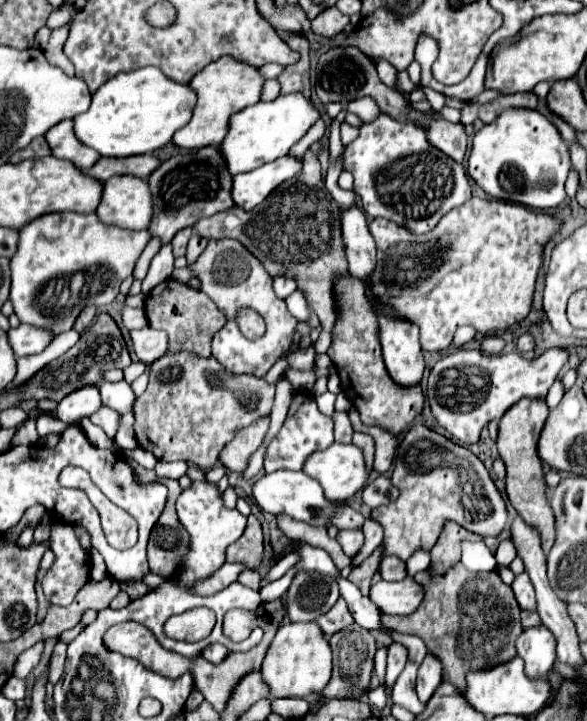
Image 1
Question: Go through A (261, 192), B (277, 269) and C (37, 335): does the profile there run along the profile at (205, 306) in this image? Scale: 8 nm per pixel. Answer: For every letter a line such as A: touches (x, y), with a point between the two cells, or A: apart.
A: apart
B: apart
C: apart

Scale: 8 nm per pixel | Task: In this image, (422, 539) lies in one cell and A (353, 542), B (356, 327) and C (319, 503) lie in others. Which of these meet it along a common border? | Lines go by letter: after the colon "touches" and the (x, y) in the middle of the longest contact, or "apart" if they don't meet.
A: apart
B: touches (406, 428)
C: apart

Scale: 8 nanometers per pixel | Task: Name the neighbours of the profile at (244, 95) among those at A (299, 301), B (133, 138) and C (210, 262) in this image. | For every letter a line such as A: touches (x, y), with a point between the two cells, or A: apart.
A: apart
B: touches (192, 112)
C: apart

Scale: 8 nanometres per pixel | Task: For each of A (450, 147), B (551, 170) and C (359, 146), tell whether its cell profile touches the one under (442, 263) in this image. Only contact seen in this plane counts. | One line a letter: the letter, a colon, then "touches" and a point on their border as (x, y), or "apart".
A: apart
B: touches (518, 203)
C: touches (424, 232)

